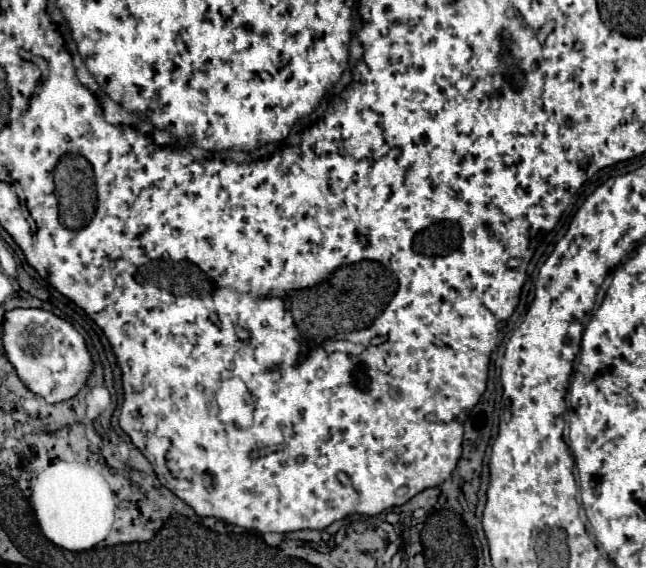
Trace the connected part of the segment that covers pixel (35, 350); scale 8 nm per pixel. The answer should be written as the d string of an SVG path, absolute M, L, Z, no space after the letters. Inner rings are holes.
M13 308L3 316L3 348L25 386L47 402L73 398L93 370L83 336L59 316L41 308Z

